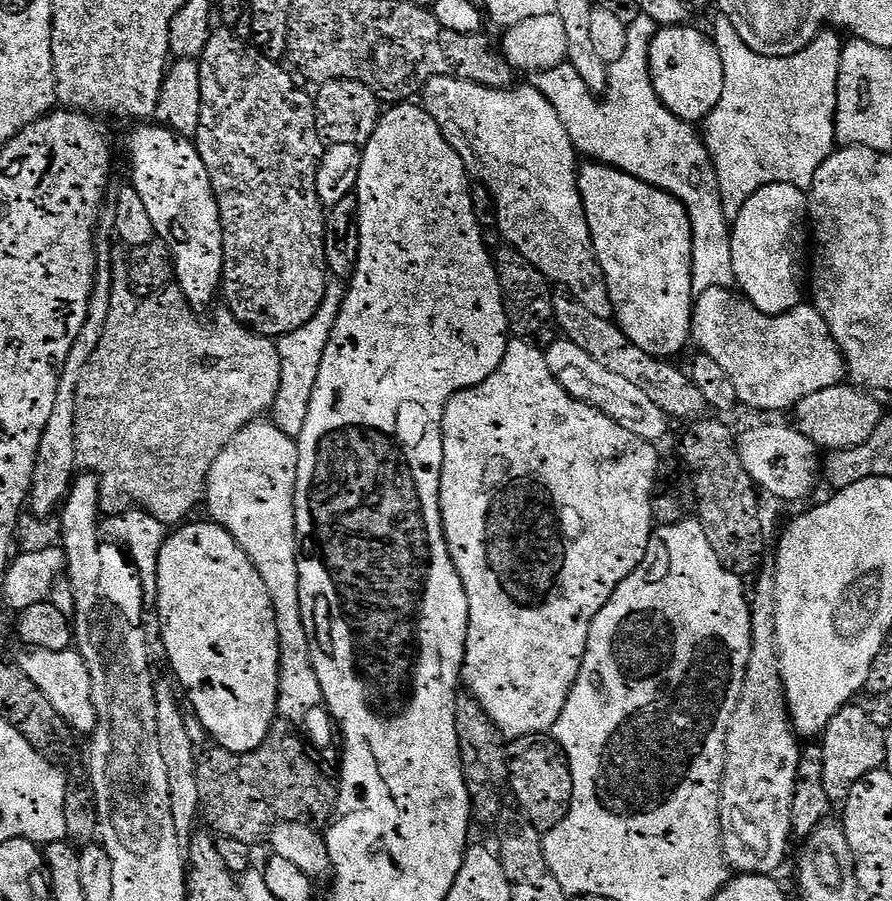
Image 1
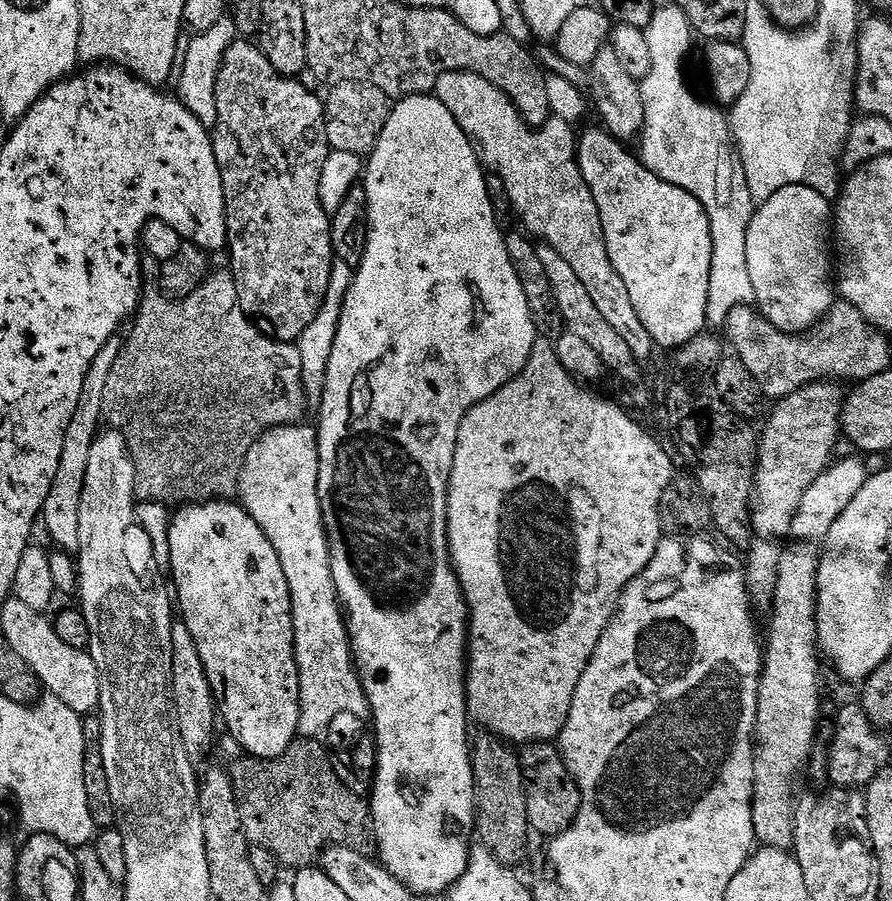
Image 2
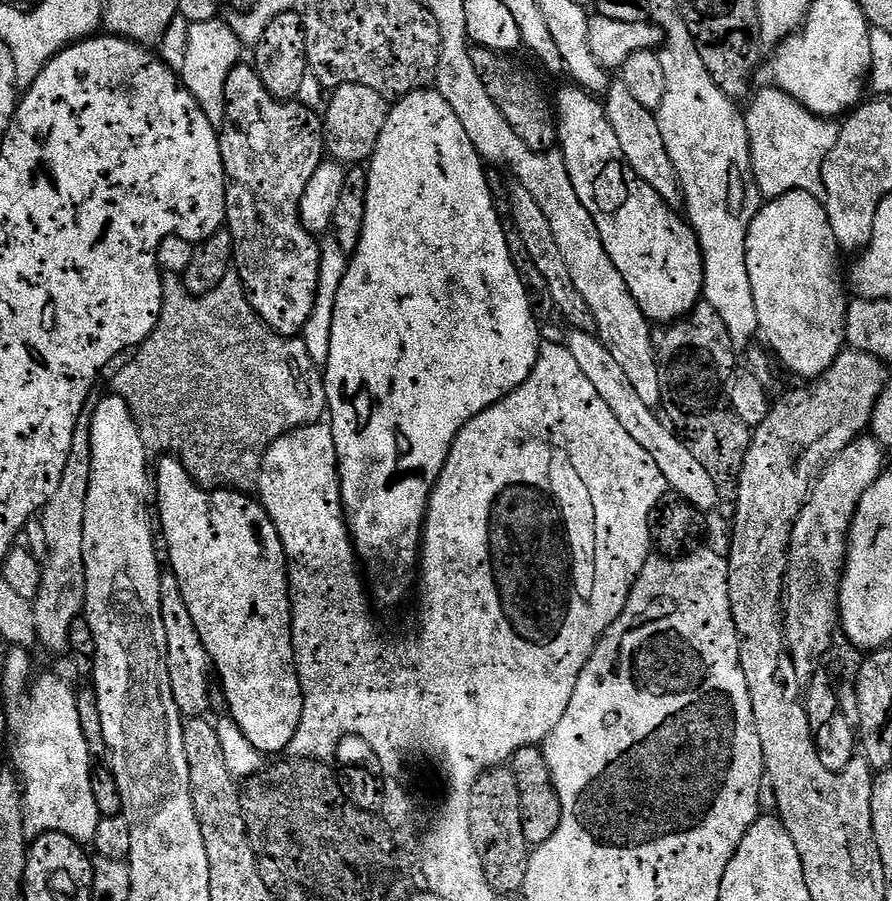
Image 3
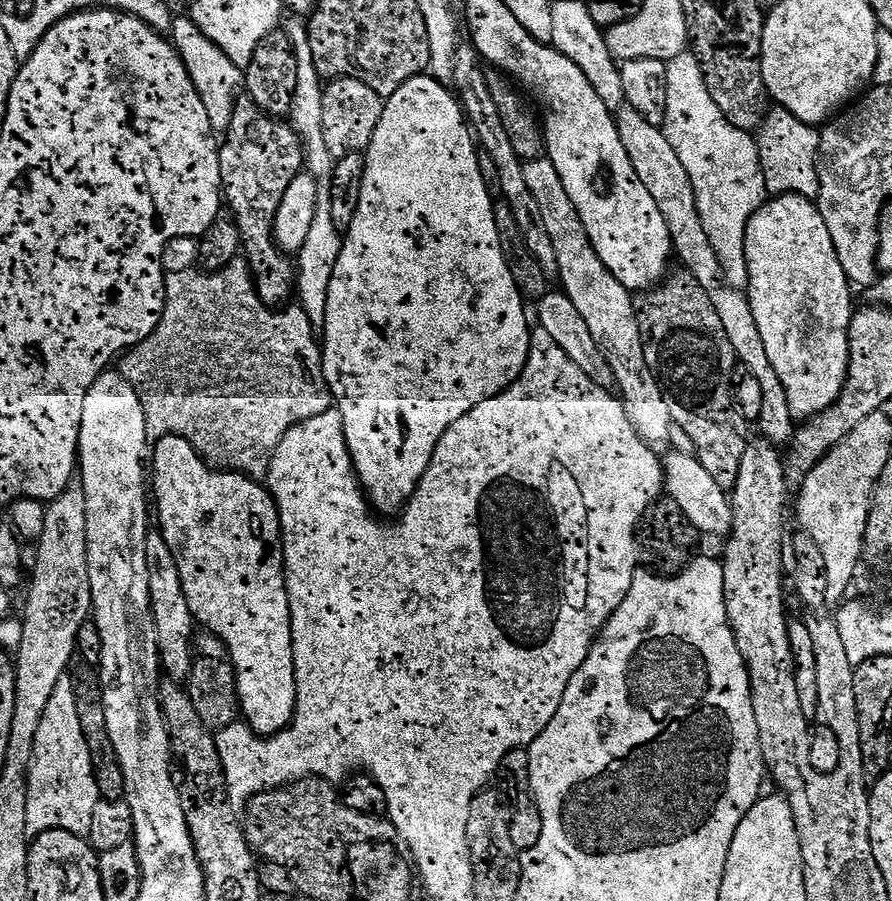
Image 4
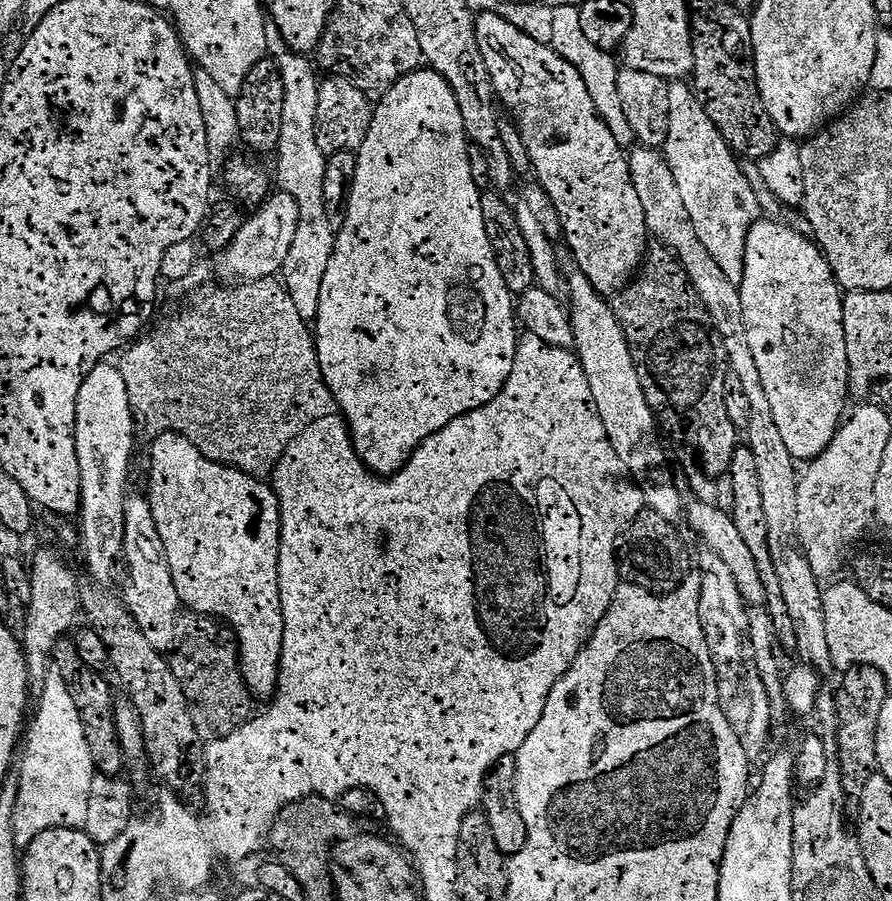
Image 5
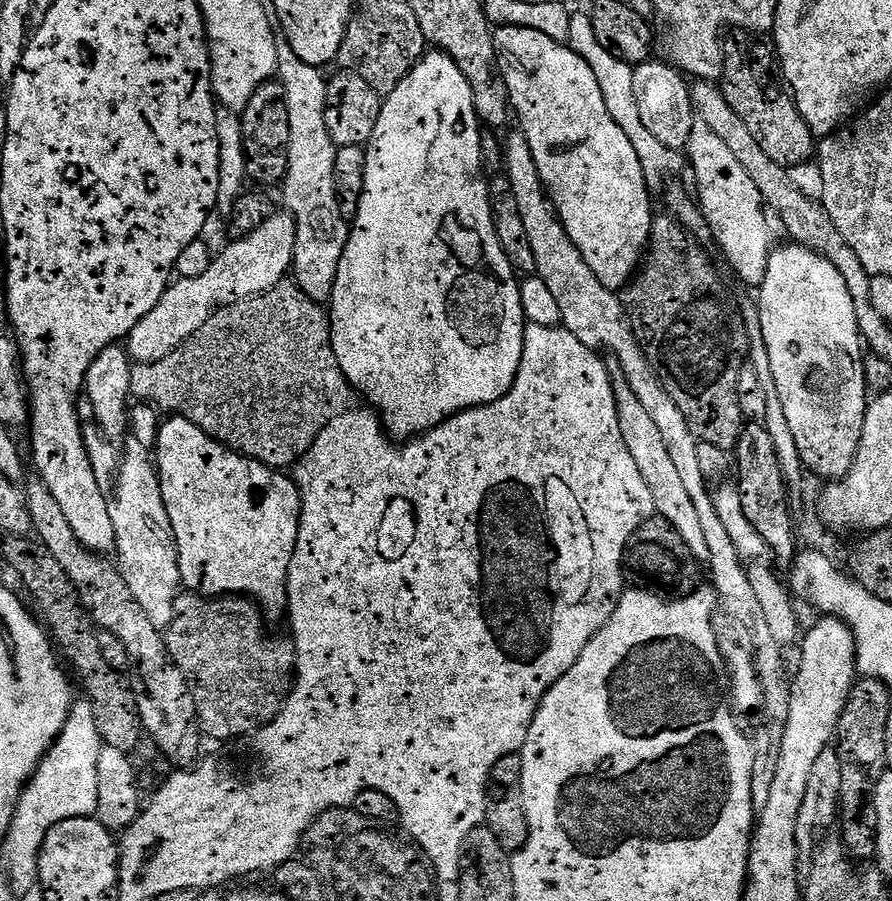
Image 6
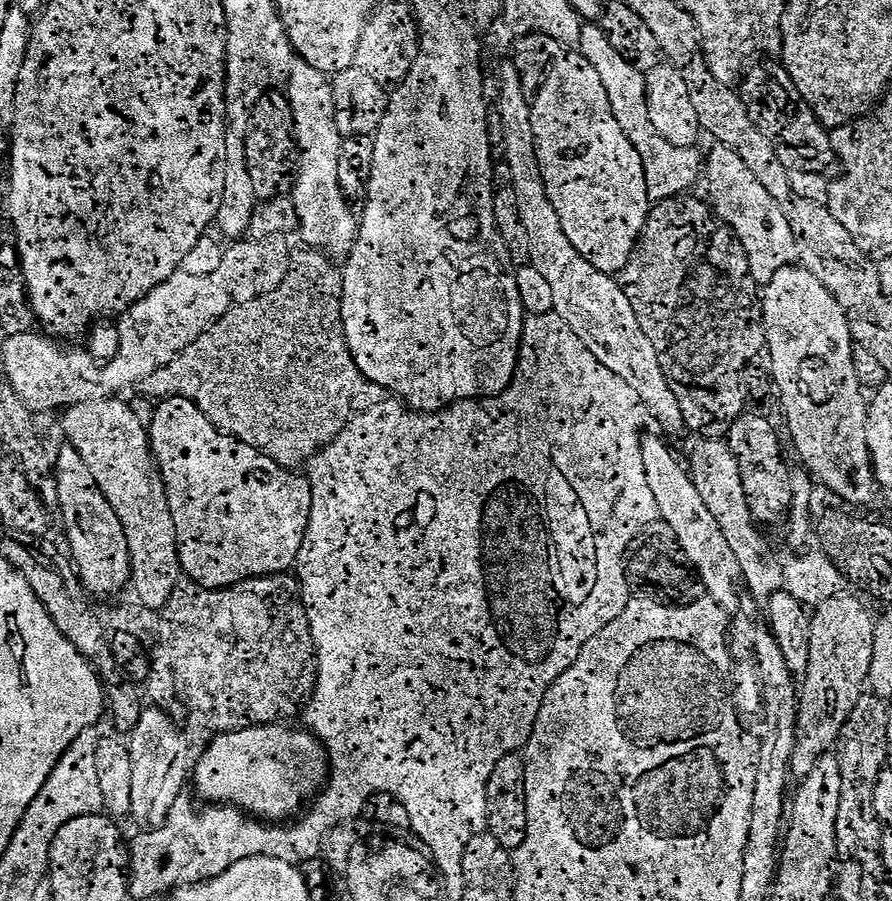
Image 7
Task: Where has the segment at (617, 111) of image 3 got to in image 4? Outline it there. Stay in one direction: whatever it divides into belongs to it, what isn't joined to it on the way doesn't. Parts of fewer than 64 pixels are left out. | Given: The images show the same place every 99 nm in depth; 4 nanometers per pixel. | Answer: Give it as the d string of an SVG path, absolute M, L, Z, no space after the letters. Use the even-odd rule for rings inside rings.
M625 106L615 113L615 117L622 146L626 146L626 154L630 154L630 162L642 186L650 190L650 198L654 198L658 210L662 212L662 218L666 220L675 259L681 260L684 263L681 264L683 271L691 274L698 282L698 286L706 290L718 318L722 318L722 330L726 330L726 338L730 338L734 350L744 352L744 356L748 356L748 363L743 367L746 369L749 364L756 364L756 372L764 372L760 364L764 364L766 350L762 346L762 336L758 334L758 324L754 322L750 302L747 295L732 289L725 281L718 256L714 254L714 248L710 246L710 238L706 238L706 230L700 221L692 179L686 174L686 166L678 162L678 154L674 154L663 131L657 125L648 122L636 110Z

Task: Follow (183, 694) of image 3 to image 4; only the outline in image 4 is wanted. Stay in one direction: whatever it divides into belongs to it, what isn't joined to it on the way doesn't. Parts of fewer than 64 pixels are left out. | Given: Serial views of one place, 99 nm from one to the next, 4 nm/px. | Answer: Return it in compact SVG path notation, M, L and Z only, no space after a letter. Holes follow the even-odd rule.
M149 531L146 542L146 558L150 570L150 598L154 610L154 622L158 626L158 646L160 662L167 679L172 682L187 681L192 673L192 657L194 655L194 621L192 611L186 602L186 594L182 590L182 578L178 574L178 562L174 562L174 554L170 554L170 546L166 546L163 535L159 531Z

